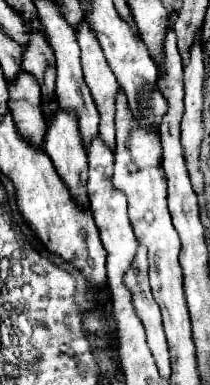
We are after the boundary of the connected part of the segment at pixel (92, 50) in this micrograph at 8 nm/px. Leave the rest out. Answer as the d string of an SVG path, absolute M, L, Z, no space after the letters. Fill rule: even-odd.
M82 22L76 30L76 38L82 50L82 68L86 84L92 92L92 98L96 102L96 108L100 112L100 136L104 146L108 146L112 152L116 148L114 140L114 114L116 114L116 94L120 90L104 54L98 46L98 40L94 38L94 32L88 28L86 22Z

